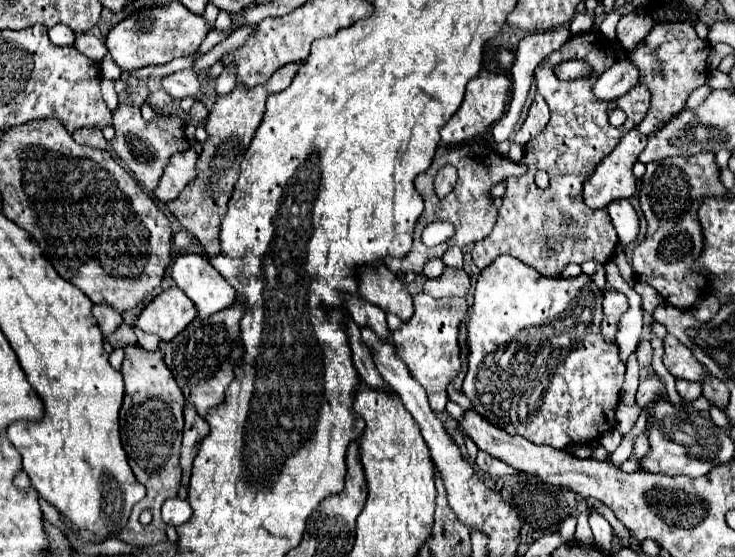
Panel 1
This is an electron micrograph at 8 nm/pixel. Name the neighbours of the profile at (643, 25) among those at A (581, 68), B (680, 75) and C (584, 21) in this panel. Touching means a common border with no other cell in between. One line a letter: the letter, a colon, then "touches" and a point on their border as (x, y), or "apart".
A: apart
B: touches (643, 40)
C: apart

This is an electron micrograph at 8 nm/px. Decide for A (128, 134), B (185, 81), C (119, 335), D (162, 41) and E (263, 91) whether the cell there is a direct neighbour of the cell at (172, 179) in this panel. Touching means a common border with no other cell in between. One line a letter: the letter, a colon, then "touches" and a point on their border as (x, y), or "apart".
A: touches (165, 167)
B: apart
C: apart
D: apart
E: touches (187, 183)

